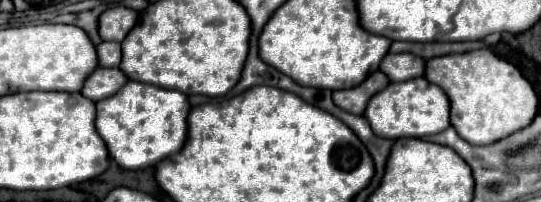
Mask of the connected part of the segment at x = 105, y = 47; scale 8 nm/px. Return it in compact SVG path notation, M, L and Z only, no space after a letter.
M101 42L97 46L99 64L121 64L121 44L115 42Z

